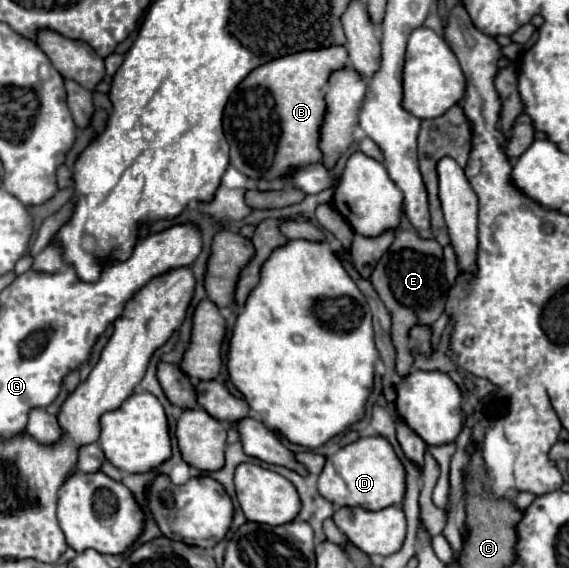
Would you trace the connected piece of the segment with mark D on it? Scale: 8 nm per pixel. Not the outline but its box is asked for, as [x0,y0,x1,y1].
[318,437,406,511]

